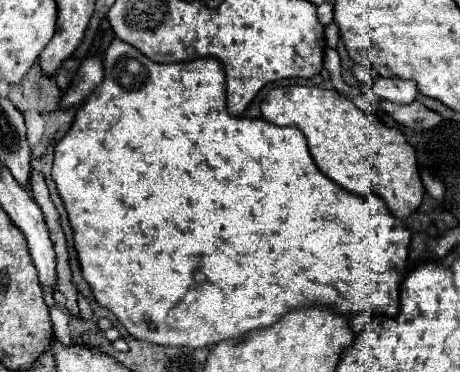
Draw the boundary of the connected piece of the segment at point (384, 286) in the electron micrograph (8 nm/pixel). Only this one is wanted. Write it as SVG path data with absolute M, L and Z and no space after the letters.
M114 38L112 44L108 46L106 54L104 54L104 82L100 86L94 88L94 92L86 98L86 102L82 104L82 108L76 112L74 124L68 130L68 134L56 144L54 150L54 166L52 166L52 178L56 182L58 194L66 206L68 212L68 220L70 226L74 230L74 248L78 254L78 262L80 262L80 270L82 270L82 278L88 282L96 302L104 308L108 308L110 312L114 312L114 316L120 320L120 324L128 330L130 336L138 338L138 340L146 340L152 344L160 344L160 346L188 346L188 348L202 348L202 346L212 346L220 340L226 338L240 338L242 334L256 330L256 328L264 328L270 326L274 322L278 322L286 312L300 308L300 306L308 306L308 304L318 304L318 306L332 306L336 312L340 314L358 314L364 310L372 310L378 314L386 314L386 316L396 316L398 314L398 288L404 276L404 268L406 268L406 248L410 242L410 232L404 228L404 224L394 218L384 200L378 196L354 196L346 190L342 190L340 186L336 186L332 180L328 180L314 164L308 146L306 146L306 138L298 128L282 128L282 126L274 126L262 118L242 118L242 116L230 116L226 110L226 84L224 84L224 64L216 58L198 58L198 60L190 60L190 62L178 62L178 64L156 64L152 60L148 60L140 50L136 50L134 46Z

